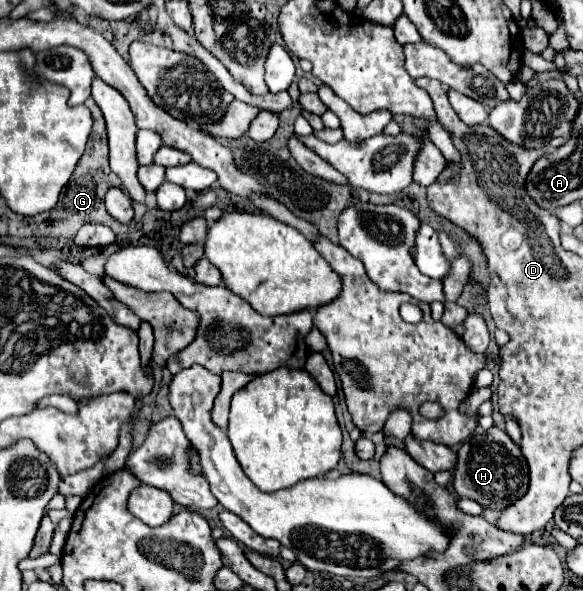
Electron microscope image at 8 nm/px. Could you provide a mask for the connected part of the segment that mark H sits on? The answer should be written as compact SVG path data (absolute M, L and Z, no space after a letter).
M492 426L484 434L474 434L458 450L458 466L454 470L454 490L460 498L470 498L486 508L504 510L524 496L528 490L528 464L520 452L520 446L512 438Z

